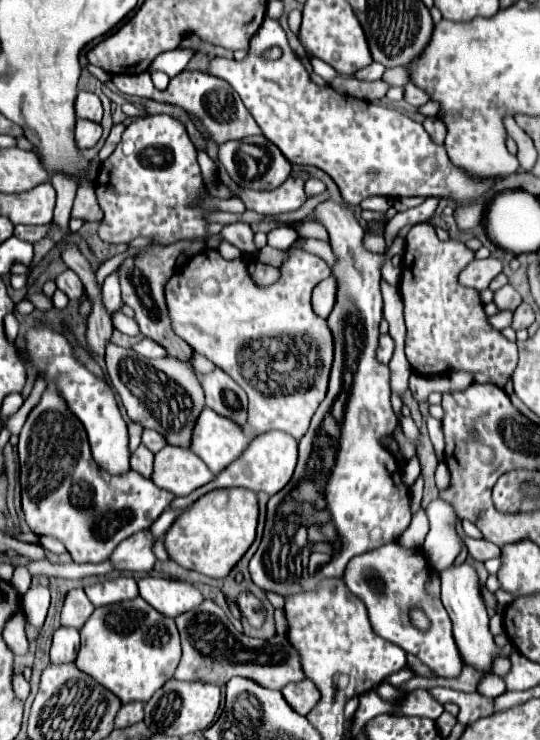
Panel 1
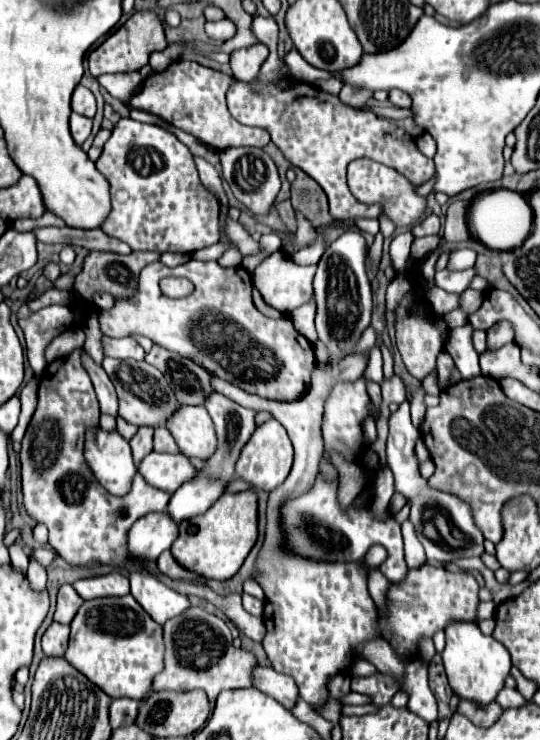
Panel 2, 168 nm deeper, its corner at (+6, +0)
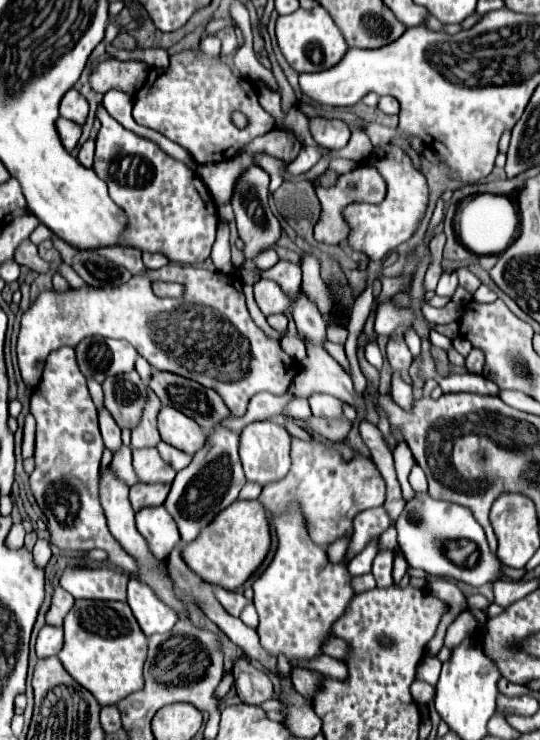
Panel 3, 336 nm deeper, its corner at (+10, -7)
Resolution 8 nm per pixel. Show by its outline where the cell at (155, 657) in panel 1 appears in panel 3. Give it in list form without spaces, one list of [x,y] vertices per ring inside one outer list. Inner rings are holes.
[[[76,600],[64,620],[64,648],[58,658],[68,674],[94,694],[102,704],[118,704],[128,694],[144,688],[144,662],[148,638],[140,632],[136,618],[126,602]]]

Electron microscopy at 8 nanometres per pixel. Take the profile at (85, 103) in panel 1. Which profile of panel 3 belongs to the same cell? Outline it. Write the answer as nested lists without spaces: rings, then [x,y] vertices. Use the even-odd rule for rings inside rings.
[[[70,88],[64,94],[64,100],[60,102],[60,116],[68,118],[68,120],[72,120],[72,122],[76,122],[80,126],[86,122],[86,118],[88,118],[88,102],[76,88]]]

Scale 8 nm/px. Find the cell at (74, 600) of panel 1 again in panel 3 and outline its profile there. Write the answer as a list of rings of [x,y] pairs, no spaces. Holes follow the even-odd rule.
[[[56,588],[54,590],[54,596],[52,596],[52,606],[46,614],[46,624],[50,626],[62,626],[64,624],[64,618],[68,614],[68,610],[74,606],[74,598],[64,590],[64,588]]]

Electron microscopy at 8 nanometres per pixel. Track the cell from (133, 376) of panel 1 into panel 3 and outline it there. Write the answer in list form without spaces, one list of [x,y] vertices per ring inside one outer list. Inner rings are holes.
[[[132,370],[128,374],[108,376],[102,382],[102,388],[104,406],[112,412],[116,424],[120,428],[136,428],[148,400],[148,386],[138,372]]]

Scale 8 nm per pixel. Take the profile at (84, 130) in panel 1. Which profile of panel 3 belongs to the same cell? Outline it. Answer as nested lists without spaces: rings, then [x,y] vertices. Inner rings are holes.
[[[60,118],[60,120],[56,122],[56,128],[58,128],[58,132],[60,132],[60,140],[62,140],[64,148],[66,148],[68,152],[74,150],[76,144],[78,144],[78,140],[80,140],[80,136],[82,136],[82,128],[80,128],[76,122],[64,120],[64,118]]]

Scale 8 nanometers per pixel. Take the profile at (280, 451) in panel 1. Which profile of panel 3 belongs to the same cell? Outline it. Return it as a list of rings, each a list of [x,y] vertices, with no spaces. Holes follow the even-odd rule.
[[[270,420],[248,424],[240,436],[240,460],[244,466],[246,480],[256,482],[260,486],[282,480],[290,470],[290,442],[292,442],[292,438],[286,432],[286,428],[282,428]]]

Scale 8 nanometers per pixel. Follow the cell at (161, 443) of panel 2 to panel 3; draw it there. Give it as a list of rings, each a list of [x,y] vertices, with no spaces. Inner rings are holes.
[[[160,442],[156,448],[158,448],[160,456],[162,456],[174,470],[182,470],[182,468],[188,466],[188,462],[192,460],[188,454],[184,454],[182,450],[178,450],[178,448],[174,448],[174,446],[168,446],[166,442]]]

